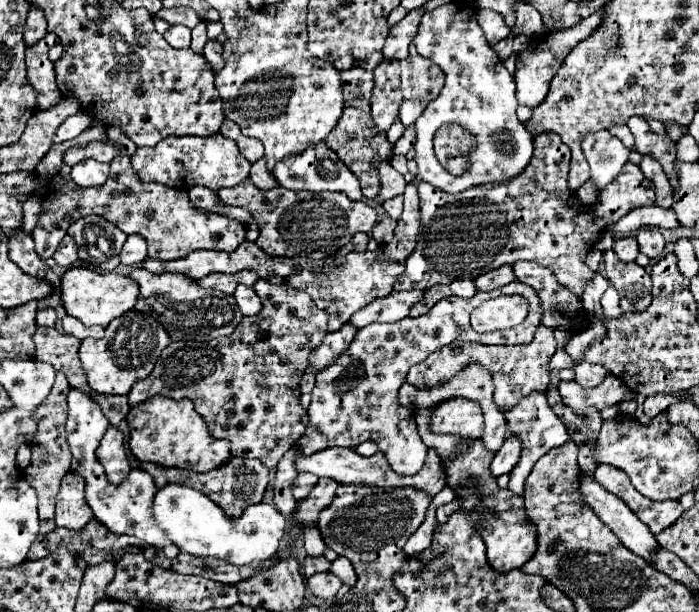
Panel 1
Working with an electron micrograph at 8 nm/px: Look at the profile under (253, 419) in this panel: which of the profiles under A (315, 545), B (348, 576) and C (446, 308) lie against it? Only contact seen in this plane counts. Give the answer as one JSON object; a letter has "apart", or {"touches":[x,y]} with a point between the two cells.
{"A":"apart","B":"apart","C":{"touches":[304,429]}}

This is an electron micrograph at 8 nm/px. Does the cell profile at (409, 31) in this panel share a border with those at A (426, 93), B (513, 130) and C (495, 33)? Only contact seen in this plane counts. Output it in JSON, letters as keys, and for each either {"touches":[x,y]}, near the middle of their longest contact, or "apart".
{"A":{"touches":[407,53]},"B":{"touches":[418,27]},"C":"apart"}

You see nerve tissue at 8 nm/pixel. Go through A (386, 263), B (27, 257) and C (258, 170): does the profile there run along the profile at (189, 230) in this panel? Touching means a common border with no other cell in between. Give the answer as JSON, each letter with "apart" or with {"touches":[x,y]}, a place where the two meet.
{"A":{"touches":[195,250]},"B":{"touches":[35,250]},"C":"apart"}

